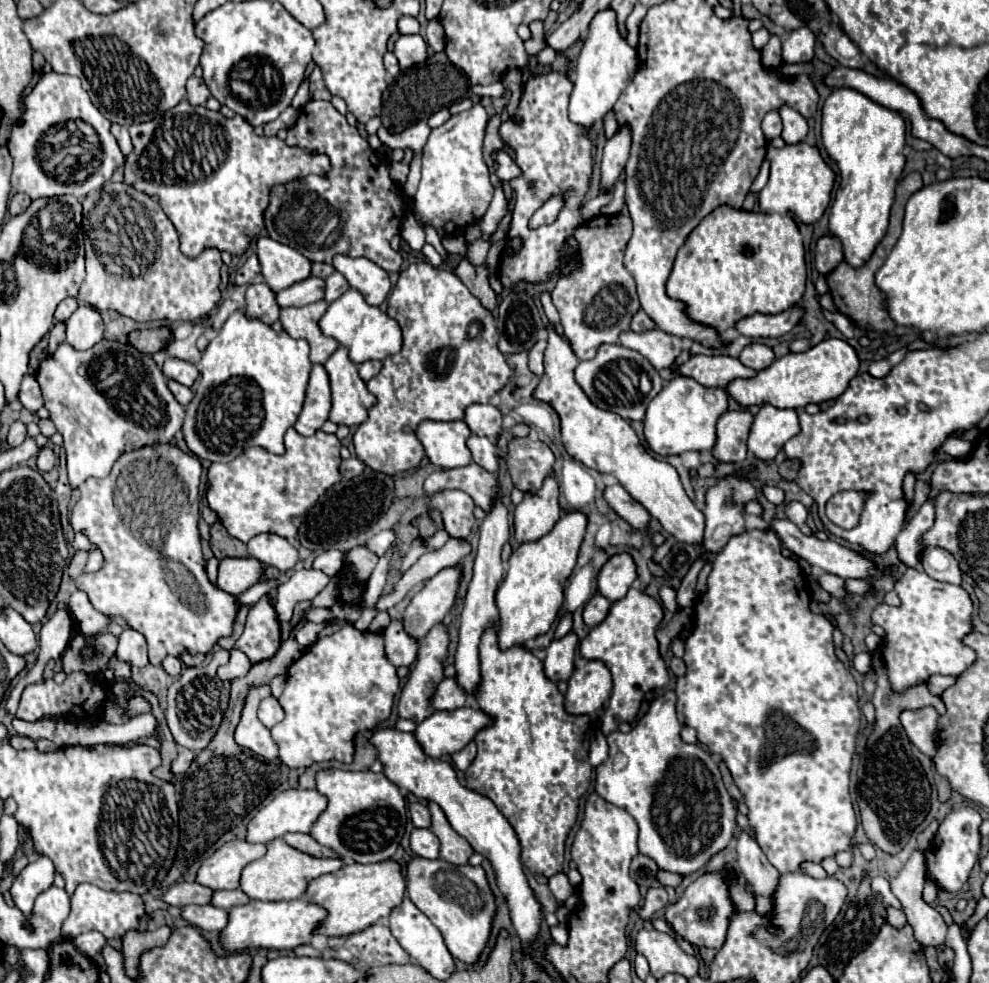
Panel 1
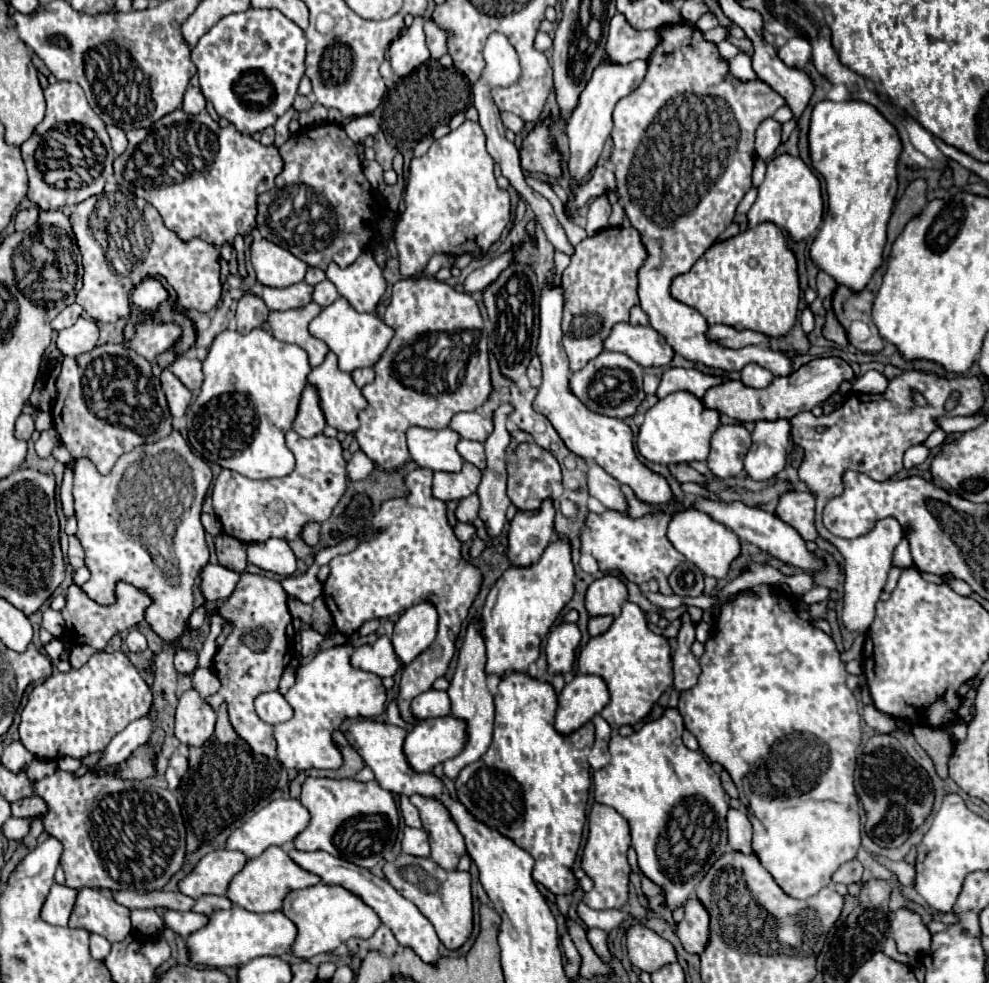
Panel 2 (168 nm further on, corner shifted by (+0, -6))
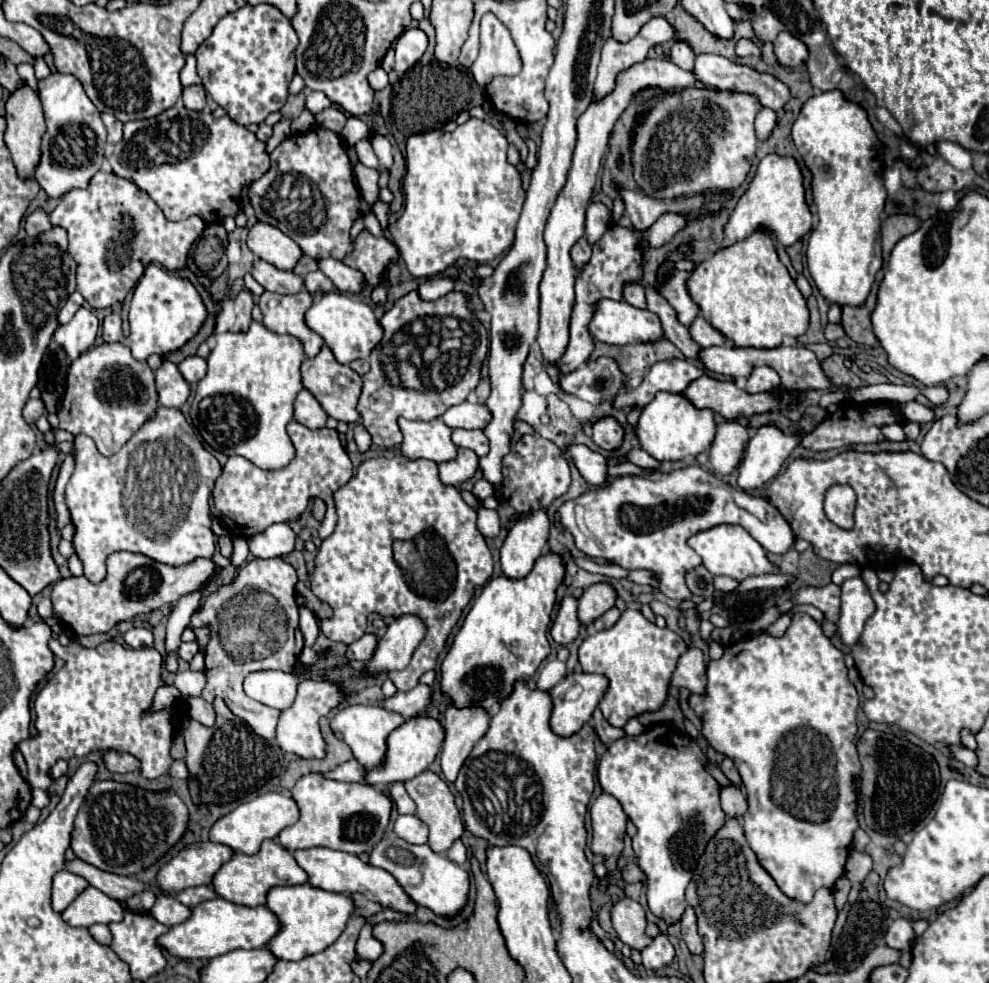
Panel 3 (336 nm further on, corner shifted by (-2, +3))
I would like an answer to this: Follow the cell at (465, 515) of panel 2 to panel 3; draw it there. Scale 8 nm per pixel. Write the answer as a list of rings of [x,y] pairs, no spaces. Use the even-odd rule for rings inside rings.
[[[480,478],[480,480],[476,480],[472,494],[474,494],[478,500],[484,500],[484,498],[488,498],[488,496],[494,496],[494,486],[492,486],[488,480]]]

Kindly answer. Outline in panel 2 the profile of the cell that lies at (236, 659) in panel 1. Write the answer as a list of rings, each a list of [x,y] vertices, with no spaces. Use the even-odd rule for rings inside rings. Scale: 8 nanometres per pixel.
[[[200,667],[200,669],[194,671],[192,685],[198,689],[198,693],[202,697],[208,697],[208,695],[212,695],[220,689],[220,679],[218,679],[218,675],[214,675],[212,669],[202,669]]]

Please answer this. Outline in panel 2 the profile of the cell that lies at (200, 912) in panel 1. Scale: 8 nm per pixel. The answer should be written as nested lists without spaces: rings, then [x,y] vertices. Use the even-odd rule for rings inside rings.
[[[166,911],[164,925],[168,929],[172,929],[174,933],[182,935],[182,937],[188,937],[194,931],[198,931],[198,929],[202,929],[202,927],[208,925],[208,915],[202,915],[202,913],[196,913],[196,911],[188,911],[188,913]]]

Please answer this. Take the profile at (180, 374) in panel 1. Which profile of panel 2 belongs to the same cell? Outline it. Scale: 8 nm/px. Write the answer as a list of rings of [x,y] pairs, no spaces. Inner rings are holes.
[[[180,355],[172,365],[170,371],[190,389],[200,389],[202,381],[204,381],[204,373],[202,373],[202,363],[196,357],[188,357],[188,355]]]

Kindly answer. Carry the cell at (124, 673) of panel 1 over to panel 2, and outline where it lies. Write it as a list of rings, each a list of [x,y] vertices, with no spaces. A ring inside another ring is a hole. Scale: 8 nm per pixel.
[[[102,651],[92,655],[90,661],[80,669],[70,669],[68,673],[52,673],[42,685],[36,685],[30,691],[28,703],[20,715],[20,741],[38,759],[60,759],[66,755],[84,759],[88,753],[104,749],[110,743],[110,739],[118,735],[130,721],[146,715],[150,703],[152,691],[134,667],[134,663],[122,651]]]

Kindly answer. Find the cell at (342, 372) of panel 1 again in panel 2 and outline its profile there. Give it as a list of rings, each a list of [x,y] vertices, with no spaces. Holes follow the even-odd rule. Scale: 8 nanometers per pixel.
[[[332,351],[326,355],[326,359],[324,359],[324,363],[320,367],[314,367],[310,371],[308,383],[316,385],[318,395],[320,395],[320,405],[322,405],[322,411],[324,411],[324,417],[326,417],[326,423],[330,427],[334,427],[338,431],[346,431],[346,433],[354,433],[360,427],[358,413],[368,407],[368,401],[364,399],[362,391],[356,387],[352,375],[346,373],[346,371],[340,371],[338,357]]]

